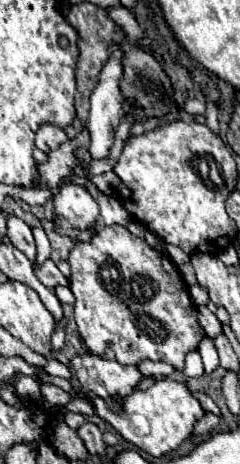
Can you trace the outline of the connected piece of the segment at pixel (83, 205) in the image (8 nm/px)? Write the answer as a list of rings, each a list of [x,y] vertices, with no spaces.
[[[62,184],[60,192],[52,198],[56,214],[62,216],[72,228],[92,228],[98,218],[98,204],[84,186]]]

